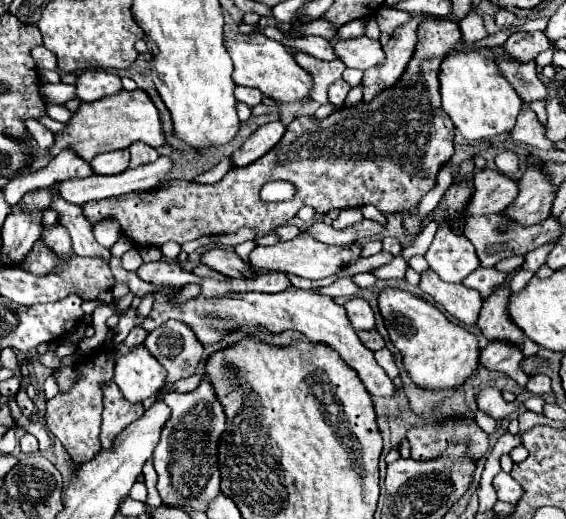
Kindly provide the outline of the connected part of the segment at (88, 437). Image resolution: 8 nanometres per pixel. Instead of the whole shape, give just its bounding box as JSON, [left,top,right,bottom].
[45,343,133,463]

